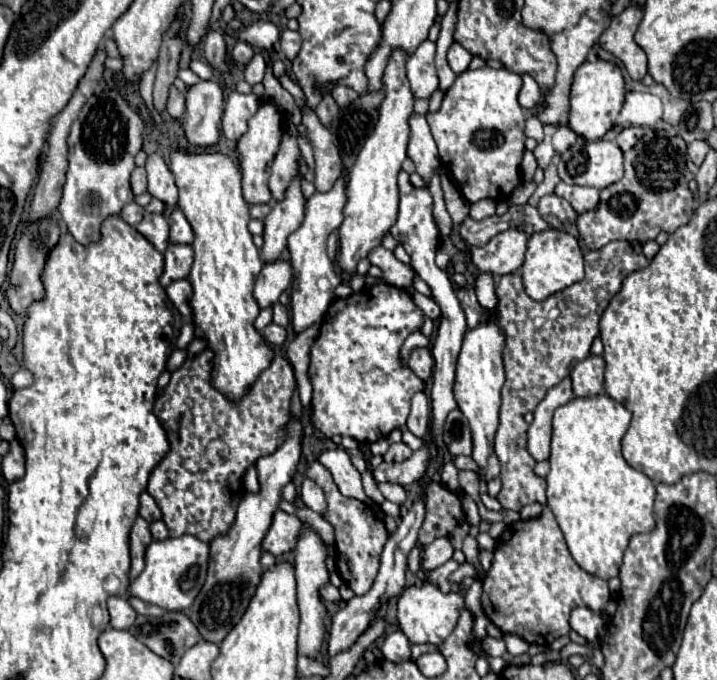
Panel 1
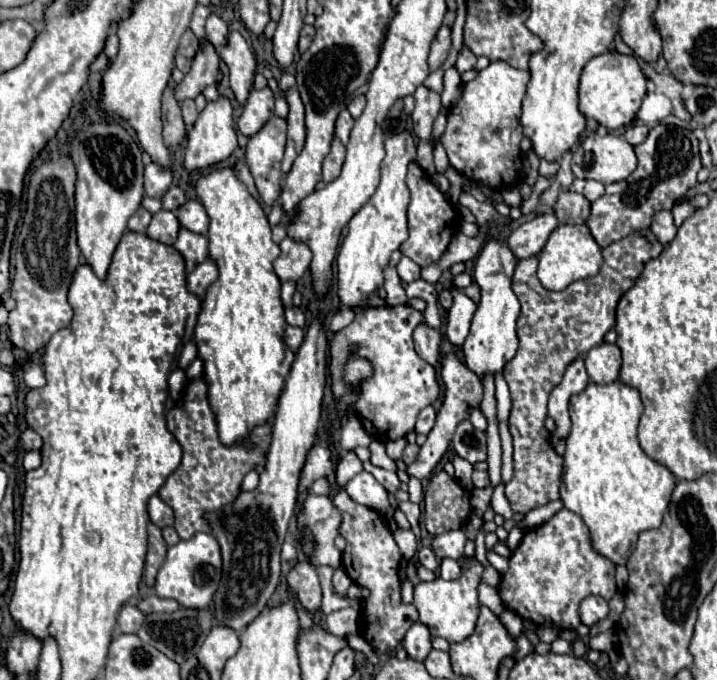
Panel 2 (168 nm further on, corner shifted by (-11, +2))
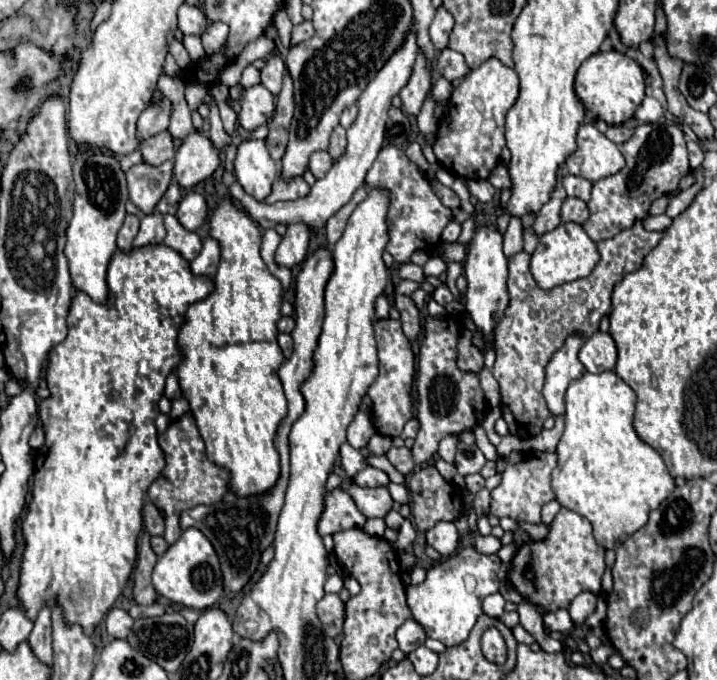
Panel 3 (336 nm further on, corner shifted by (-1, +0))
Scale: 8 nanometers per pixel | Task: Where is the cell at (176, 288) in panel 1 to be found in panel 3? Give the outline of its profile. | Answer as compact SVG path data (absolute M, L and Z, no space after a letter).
M204 238L202 252L190 262L190 270L194 276L214 276L220 260L220 246L212 238Z

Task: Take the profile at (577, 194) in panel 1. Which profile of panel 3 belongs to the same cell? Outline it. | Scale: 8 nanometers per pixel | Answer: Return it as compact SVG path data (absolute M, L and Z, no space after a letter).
M566 176L562 184L564 184L568 196L576 196L576 198L580 198L580 200L584 200L584 202L590 198L592 182L588 182L586 178L580 178L580 176Z

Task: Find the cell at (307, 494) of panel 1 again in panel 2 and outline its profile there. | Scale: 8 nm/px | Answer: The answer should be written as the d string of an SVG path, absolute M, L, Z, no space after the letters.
M348 452L348 454L340 460L340 464L338 464L338 468L336 468L334 484L336 484L338 488L342 488L350 478L354 478L356 474L360 474L362 470L364 470L364 468L362 468L360 458L358 458L354 452Z

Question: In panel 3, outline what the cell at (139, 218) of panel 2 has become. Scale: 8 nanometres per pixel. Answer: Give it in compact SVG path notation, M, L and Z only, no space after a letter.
M126 214L126 220L124 220L124 224L122 224L120 232L118 232L118 248L120 248L120 250L124 250L124 252L132 250L132 240L134 240L136 234L138 234L138 226L140 226L138 216Z

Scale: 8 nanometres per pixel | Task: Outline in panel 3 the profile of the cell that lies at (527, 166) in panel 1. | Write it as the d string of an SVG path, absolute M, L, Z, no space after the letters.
M512 216L510 224L504 232L504 254L510 258L512 254L522 250L522 244L524 244L524 240L522 240L522 222L520 222L518 216Z

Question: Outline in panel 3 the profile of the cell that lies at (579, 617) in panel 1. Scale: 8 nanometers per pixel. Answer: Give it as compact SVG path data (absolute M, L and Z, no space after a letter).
M582 592L582 594L578 594L578 596L572 600L570 608L568 608L572 622L578 624L578 626L582 626L584 620L586 620L594 610L596 610L596 596L594 596L592 592Z

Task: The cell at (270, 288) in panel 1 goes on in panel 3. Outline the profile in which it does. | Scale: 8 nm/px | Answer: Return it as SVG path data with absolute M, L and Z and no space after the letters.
M290 224L276 250L276 256L274 256L276 264L292 268L292 266L304 262L308 242L310 242L308 228L304 224Z

